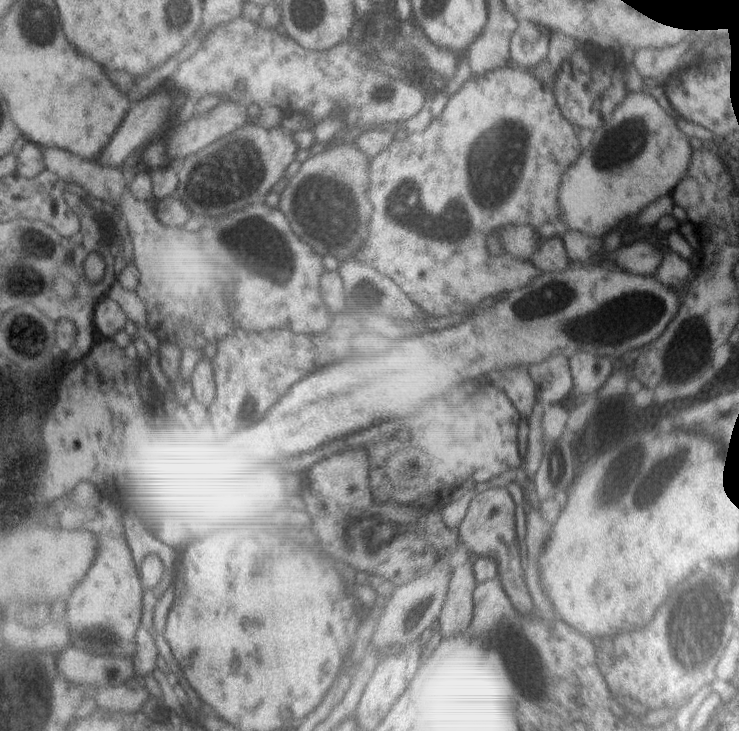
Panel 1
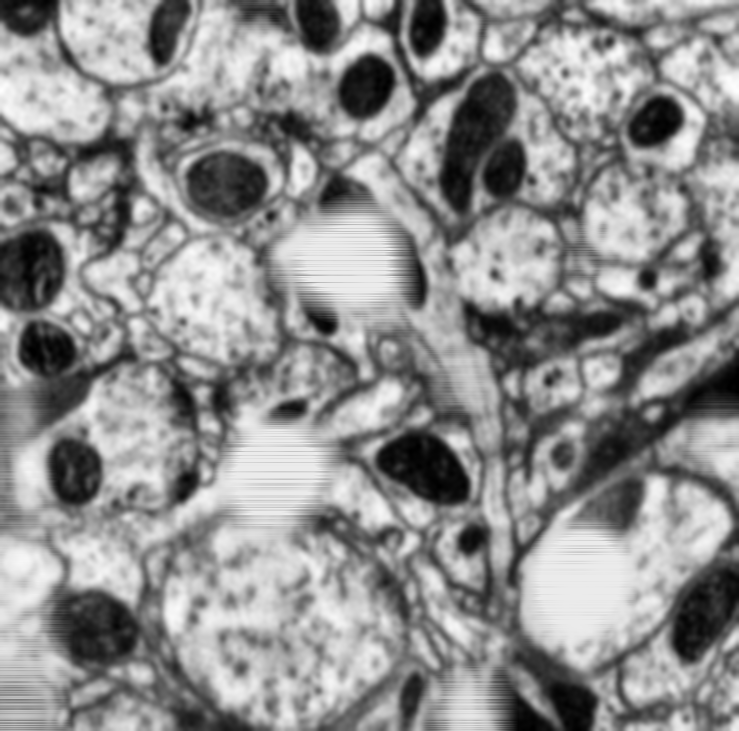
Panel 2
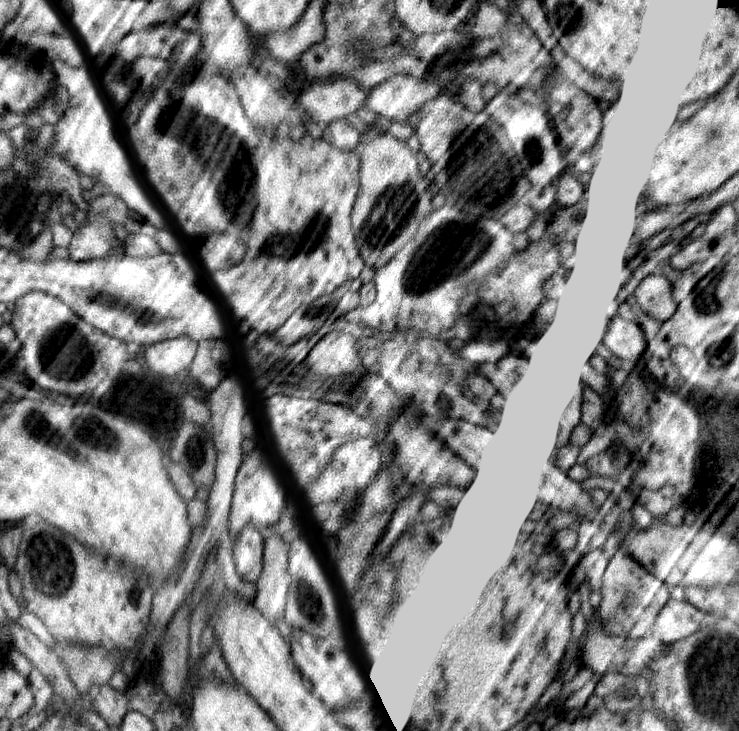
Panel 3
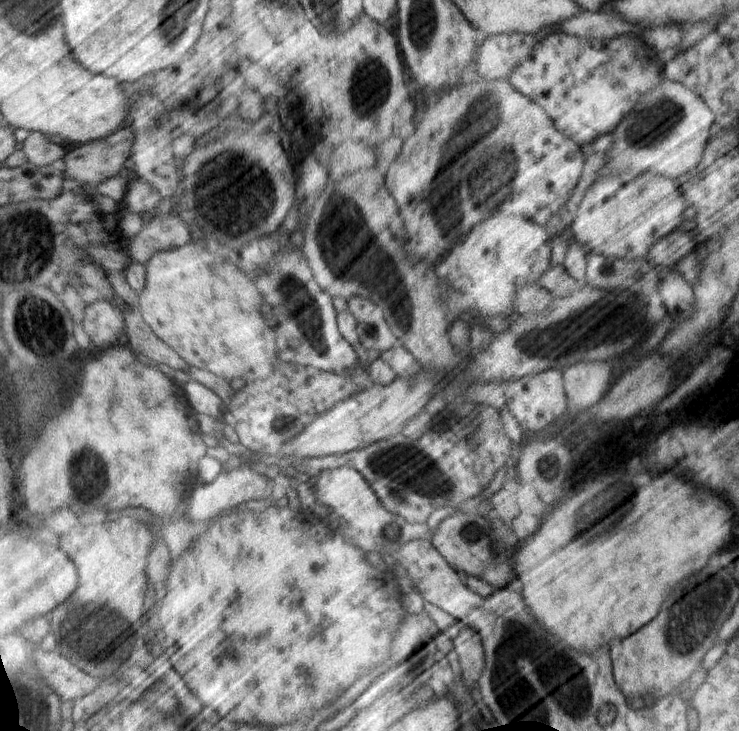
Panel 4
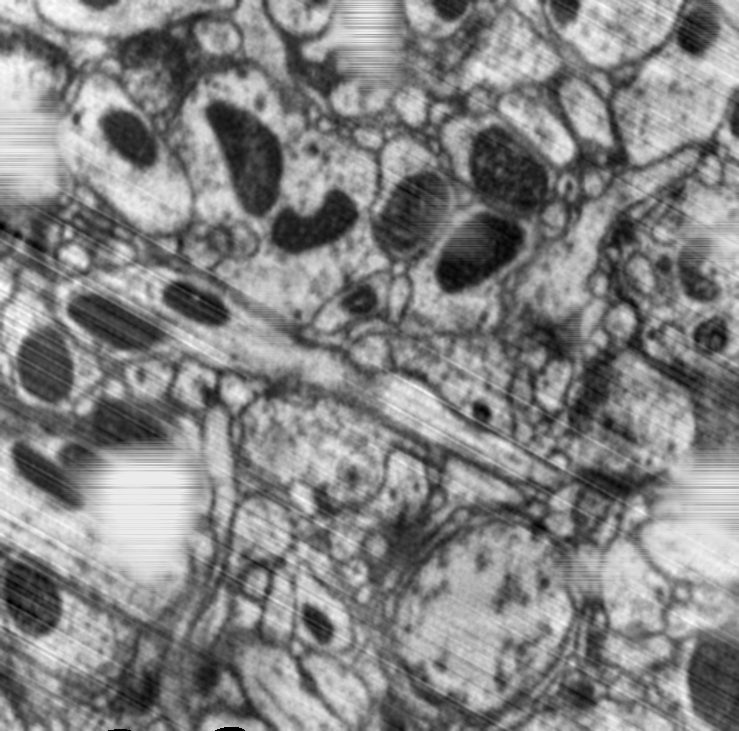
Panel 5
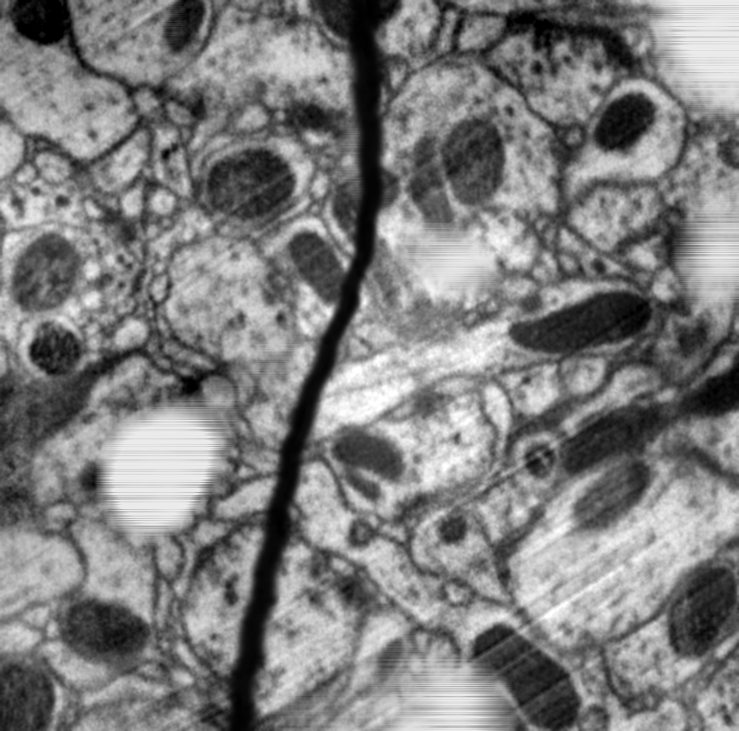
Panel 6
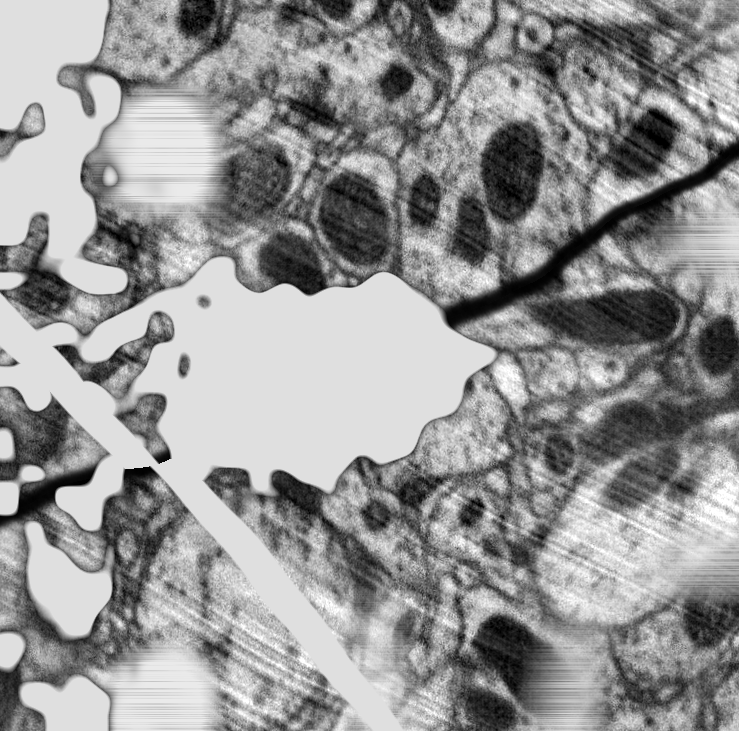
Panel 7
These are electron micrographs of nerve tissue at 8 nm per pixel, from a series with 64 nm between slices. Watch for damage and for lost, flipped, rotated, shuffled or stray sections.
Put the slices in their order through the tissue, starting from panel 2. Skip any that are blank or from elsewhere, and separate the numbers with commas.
2, 4, 6, 7, 1, 5, 3

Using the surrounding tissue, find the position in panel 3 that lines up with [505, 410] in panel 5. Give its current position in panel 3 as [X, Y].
[463, 397]

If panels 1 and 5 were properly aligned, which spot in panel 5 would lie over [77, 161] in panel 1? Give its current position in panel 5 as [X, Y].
[657, 167]

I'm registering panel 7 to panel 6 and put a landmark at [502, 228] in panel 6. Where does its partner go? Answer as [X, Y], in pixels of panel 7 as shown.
[537, 248]

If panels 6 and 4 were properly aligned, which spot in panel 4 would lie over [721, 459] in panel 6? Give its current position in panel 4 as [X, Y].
[713, 471]

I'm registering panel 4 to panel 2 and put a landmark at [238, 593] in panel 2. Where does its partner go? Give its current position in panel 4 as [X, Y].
[234, 593]

